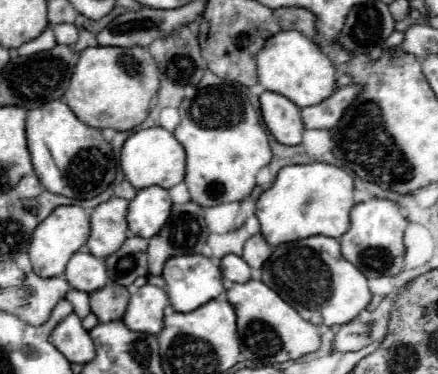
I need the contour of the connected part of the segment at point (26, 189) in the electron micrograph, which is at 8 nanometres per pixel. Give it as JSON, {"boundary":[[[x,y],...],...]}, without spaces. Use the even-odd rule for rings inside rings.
{"boundary":[[[24,176],[24,178],[18,182],[16,192],[18,192],[20,198],[34,198],[34,196],[42,194],[44,188],[42,188],[42,184],[40,184],[40,180],[38,180],[36,176]]]}

